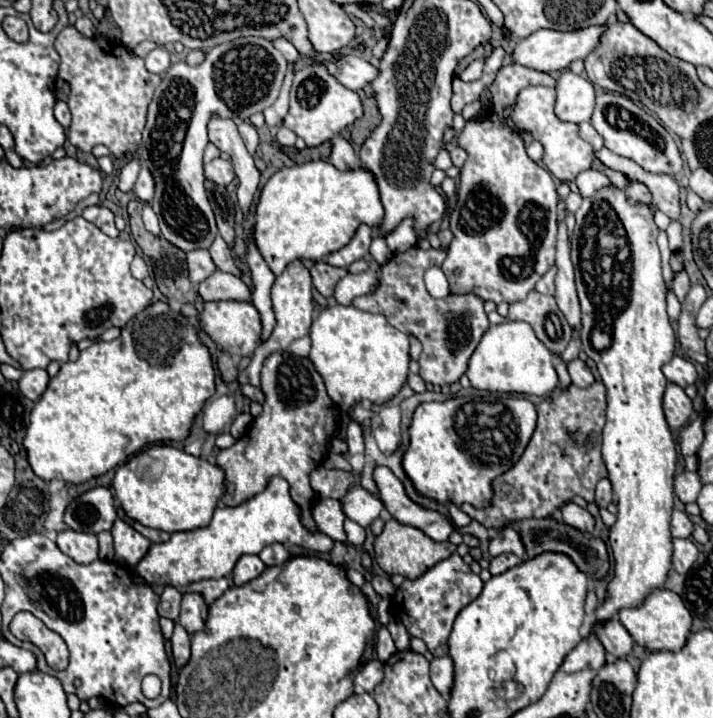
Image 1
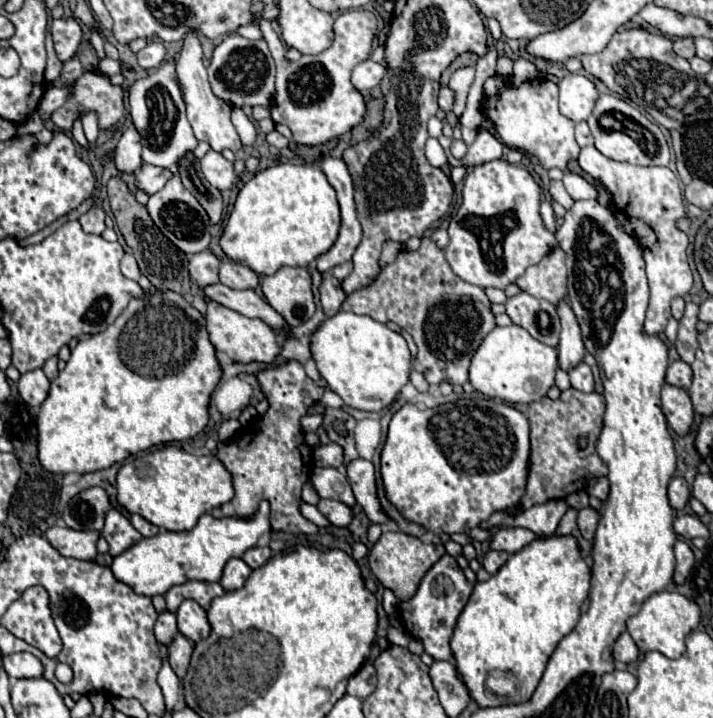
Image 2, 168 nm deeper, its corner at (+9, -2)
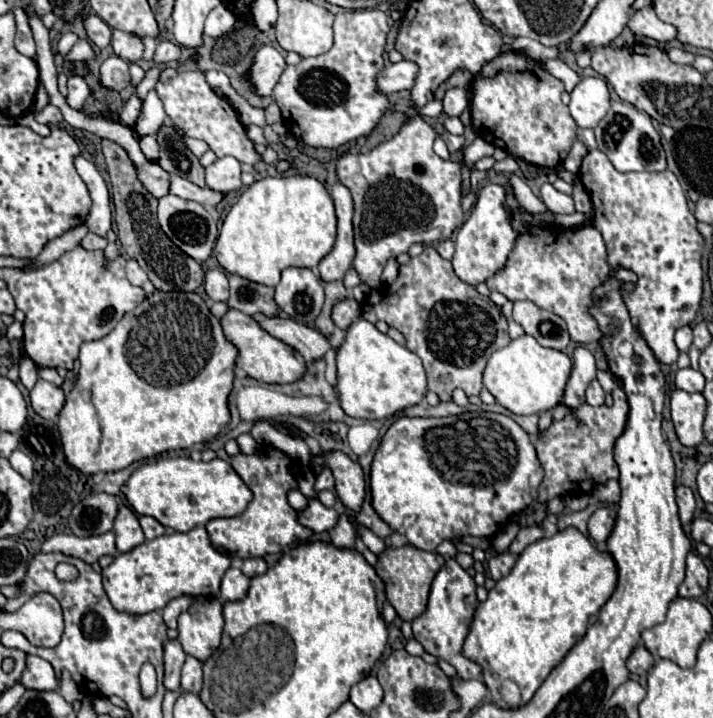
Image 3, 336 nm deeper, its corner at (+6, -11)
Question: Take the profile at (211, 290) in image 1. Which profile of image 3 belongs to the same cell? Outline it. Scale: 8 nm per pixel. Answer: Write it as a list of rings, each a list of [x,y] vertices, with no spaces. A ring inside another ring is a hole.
[[[254,314],[252,316],[270,336],[278,338],[280,342],[288,344],[294,348],[306,362],[312,362],[316,358],[322,358],[326,350],[330,348],[328,340],[314,328],[298,324],[290,318],[280,318],[280,316],[262,316]]]

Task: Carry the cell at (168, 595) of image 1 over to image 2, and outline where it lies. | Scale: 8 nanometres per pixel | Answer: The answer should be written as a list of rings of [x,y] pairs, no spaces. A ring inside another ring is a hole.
[[[165,611],[159,615],[157,623],[155,623],[155,637],[157,637],[157,643],[159,645],[169,645],[177,635],[177,621],[175,621],[175,615]]]

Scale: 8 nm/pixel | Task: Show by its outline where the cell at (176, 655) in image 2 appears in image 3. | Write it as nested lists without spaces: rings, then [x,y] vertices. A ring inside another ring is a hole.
[[[188,656],[184,666],[182,666],[182,682],[180,682],[184,692],[192,692],[199,695],[202,688],[202,662],[196,660],[194,656]]]

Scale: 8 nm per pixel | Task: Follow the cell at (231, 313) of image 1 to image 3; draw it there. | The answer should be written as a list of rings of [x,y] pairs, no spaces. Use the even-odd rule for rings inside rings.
[[[230,308],[220,318],[220,324],[222,324],[224,336],[228,338],[228,342],[238,348],[236,366],[242,368],[250,378],[268,382],[268,384],[290,384],[290,382],[296,382],[302,376],[302,372],[306,370],[304,358],[298,352],[294,352],[290,346],[272,338],[266,330],[262,330],[258,326],[258,322],[252,320],[252,316],[246,316],[246,314]]]

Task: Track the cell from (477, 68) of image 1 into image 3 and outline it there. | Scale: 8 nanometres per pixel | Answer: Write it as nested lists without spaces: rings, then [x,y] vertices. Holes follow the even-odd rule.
[[[450,88],[442,100],[444,104],[444,112],[448,116],[460,116],[462,110],[468,106],[466,102],[466,92],[462,88]]]

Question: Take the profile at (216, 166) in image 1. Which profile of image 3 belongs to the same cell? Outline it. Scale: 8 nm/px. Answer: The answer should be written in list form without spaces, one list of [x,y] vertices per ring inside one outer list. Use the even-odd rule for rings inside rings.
[[[224,156],[218,158],[214,164],[210,164],[206,168],[206,184],[214,190],[214,192],[236,192],[242,188],[240,182],[240,162],[232,156]]]

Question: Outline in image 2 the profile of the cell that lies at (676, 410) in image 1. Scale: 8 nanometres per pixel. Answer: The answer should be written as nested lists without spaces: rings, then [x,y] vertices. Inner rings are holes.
[[[665,383],[661,391],[661,407],[667,417],[667,423],[673,427],[677,435],[689,433],[695,419],[695,411],[693,411],[689,393],[685,389]]]

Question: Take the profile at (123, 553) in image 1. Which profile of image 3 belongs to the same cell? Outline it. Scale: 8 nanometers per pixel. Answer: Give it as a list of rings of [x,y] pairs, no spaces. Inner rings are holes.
[[[122,506],[118,510],[118,516],[114,520],[114,534],[116,534],[118,552],[128,552],[130,548],[144,542],[144,532],[138,524],[138,518],[128,506]]]

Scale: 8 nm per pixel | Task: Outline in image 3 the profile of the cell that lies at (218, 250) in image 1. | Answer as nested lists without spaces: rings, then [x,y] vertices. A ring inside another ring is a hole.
[[[228,274],[230,280],[230,298],[228,306],[236,308],[244,314],[266,314],[266,316],[276,316],[278,306],[274,302],[274,288],[256,284],[252,280]]]

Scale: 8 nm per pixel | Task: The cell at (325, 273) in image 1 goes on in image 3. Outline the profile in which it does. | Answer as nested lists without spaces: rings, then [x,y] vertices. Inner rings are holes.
[[[346,298],[346,300],[338,300],[338,304],[334,304],[332,308],[332,322],[346,330],[358,316],[360,316],[360,310],[362,310],[362,304],[356,302],[354,298]]]

